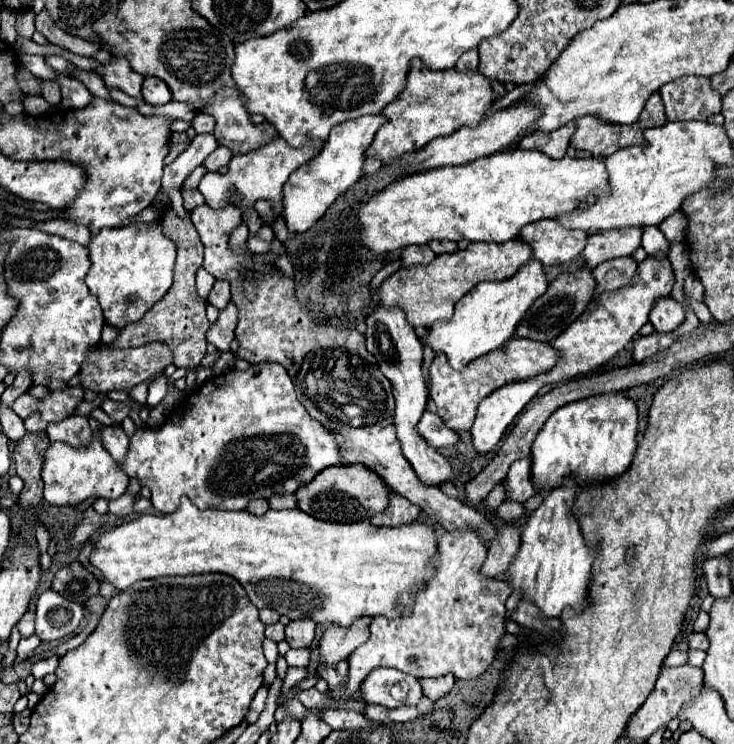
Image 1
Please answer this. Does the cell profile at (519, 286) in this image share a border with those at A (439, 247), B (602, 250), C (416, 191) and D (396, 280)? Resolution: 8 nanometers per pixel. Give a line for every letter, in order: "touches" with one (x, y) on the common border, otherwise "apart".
A: apart
B: apart
C: touches (539, 260)
D: touches (474, 286)

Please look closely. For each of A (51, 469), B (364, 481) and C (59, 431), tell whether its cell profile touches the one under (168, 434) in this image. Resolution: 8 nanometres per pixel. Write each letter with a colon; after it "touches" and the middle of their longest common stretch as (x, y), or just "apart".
A: touches (123, 471)
B: touches (316, 474)
C: apart

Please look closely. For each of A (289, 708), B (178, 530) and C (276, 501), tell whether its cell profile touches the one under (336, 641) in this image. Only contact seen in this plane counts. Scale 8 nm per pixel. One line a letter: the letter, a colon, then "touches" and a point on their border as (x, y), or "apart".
A: apart
B: touches (352, 624)
C: apart

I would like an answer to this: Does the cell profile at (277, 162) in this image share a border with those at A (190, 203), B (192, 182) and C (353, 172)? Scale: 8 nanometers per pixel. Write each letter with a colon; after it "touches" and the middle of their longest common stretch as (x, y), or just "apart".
A: touches (202, 195)
B: touches (201, 179)
C: touches (291, 175)

